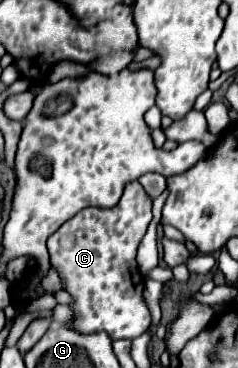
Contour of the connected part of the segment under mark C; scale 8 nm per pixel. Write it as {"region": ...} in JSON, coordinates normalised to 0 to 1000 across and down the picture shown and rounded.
{"region":[[[550,492],[525,503],[525,519],[483,563],[466,563],[466,568],[366,563],[366,568],[332,573],[332,584],[298,590],[282,606],[265,606],[206,644],[197,671],[206,671],[206,693],[214,693],[214,720],[248,731],[248,742],[282,774],[273,791],[298,796],[298,807],[315,813],[307,840],[324,856],[315,856],[315,872],[298,878],[307,894],[324,894],[340,905],[450,899],[466,921],[584,916],[626,894],[634,845],[601,813],[609,753],[592,747],[584,720],[576,720],[576,671],[618,628],[626,601],[634,601],[634,541],[609,530],[584,492]]]}

